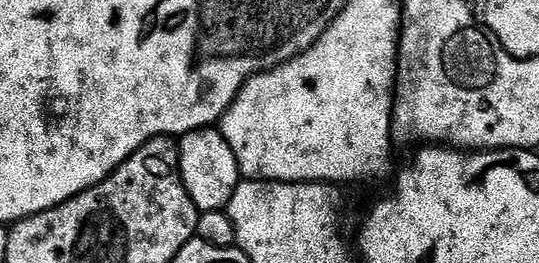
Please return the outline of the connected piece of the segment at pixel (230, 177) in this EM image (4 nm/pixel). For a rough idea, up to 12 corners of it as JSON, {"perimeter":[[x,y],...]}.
{"perimeter":[[219,128],[179,138],[180,178],[200,213],[242,178]]}

